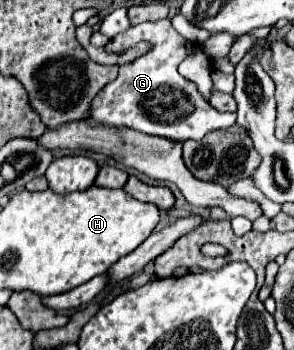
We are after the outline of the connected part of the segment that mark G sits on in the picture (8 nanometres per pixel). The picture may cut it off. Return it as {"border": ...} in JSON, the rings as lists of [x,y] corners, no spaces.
{"border":[[[168,18],[130,26],[128,30],[110,38],[110,42],[106,44],[106,52],[124,54],[124,50],[132,50],[132,46],[140,44],[140,40],[150,42],[150,50],[128,64],[120,64],[118,78],[106,84],[100,94],[96,94],[96,98],[92,100],[92,120],[108,126],[128,126],[144,134],[164,136],[182,142],[190,138],[200,140],[204,134],[220,128],[230,128],[236,122],[234,112],[218,112],[210,106],[208,100],[204,100],[196,86],[188,82],[188,78],[180,76],[178,64],[188,58],[188,54],[194,54],[198,46],[182,38],[172,28]]]}

